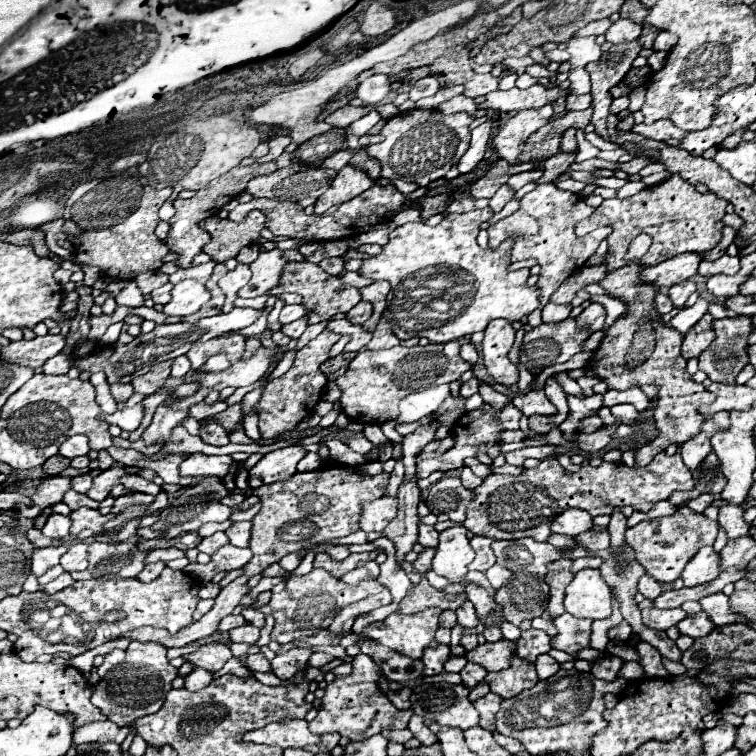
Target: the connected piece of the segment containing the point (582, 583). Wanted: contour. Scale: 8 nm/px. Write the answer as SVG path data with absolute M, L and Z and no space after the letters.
M580 570L574 574L574 580L566 588L564 608L568 614L576 618L608 618L610 616L610 602L612 592L608 584L604 584L604 578L600 576L600 570Z

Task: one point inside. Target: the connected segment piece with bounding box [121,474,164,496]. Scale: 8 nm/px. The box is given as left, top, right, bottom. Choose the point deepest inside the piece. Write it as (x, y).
(132, 482)

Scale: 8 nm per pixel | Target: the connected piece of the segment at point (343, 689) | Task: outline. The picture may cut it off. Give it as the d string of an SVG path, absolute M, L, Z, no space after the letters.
M358 654L352 662L354 670L350 676L336 676L332 684L326 686L326 694L322 698L322 708L316 714L316 718L310 722L309 729L314 734L328 734L328 732L338 732L340 736L348 736L352 742L366 740L374 734L380 734L382 730L394 730L394 728L406 728L410 716L414 714L412 710L398 710L386 694L378 686L378 676L380 668L378 664L366 656Z

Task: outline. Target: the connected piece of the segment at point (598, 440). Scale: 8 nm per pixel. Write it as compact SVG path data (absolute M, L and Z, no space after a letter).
M618 424L610 426L610 428L602 428L602 430L594 432L594 434L584 434L584 432L578 434L578 448L582 452L590 452L590 454L600 452L604 446L610 444L610 440L616 434L616 428L618 428Z

